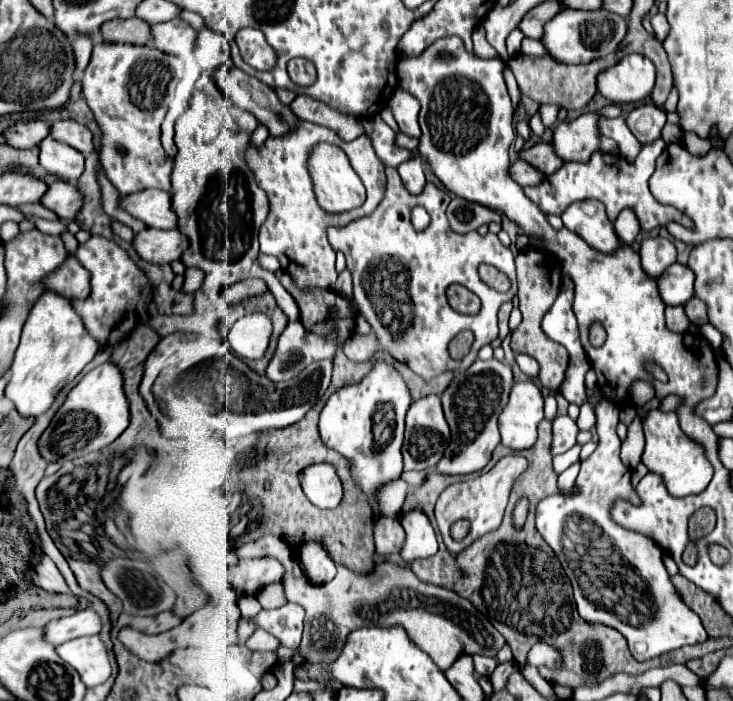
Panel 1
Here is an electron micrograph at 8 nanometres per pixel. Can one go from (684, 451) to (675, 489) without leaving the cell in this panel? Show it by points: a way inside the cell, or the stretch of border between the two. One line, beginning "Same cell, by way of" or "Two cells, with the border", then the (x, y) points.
Same cell, by way of (680, 470)

